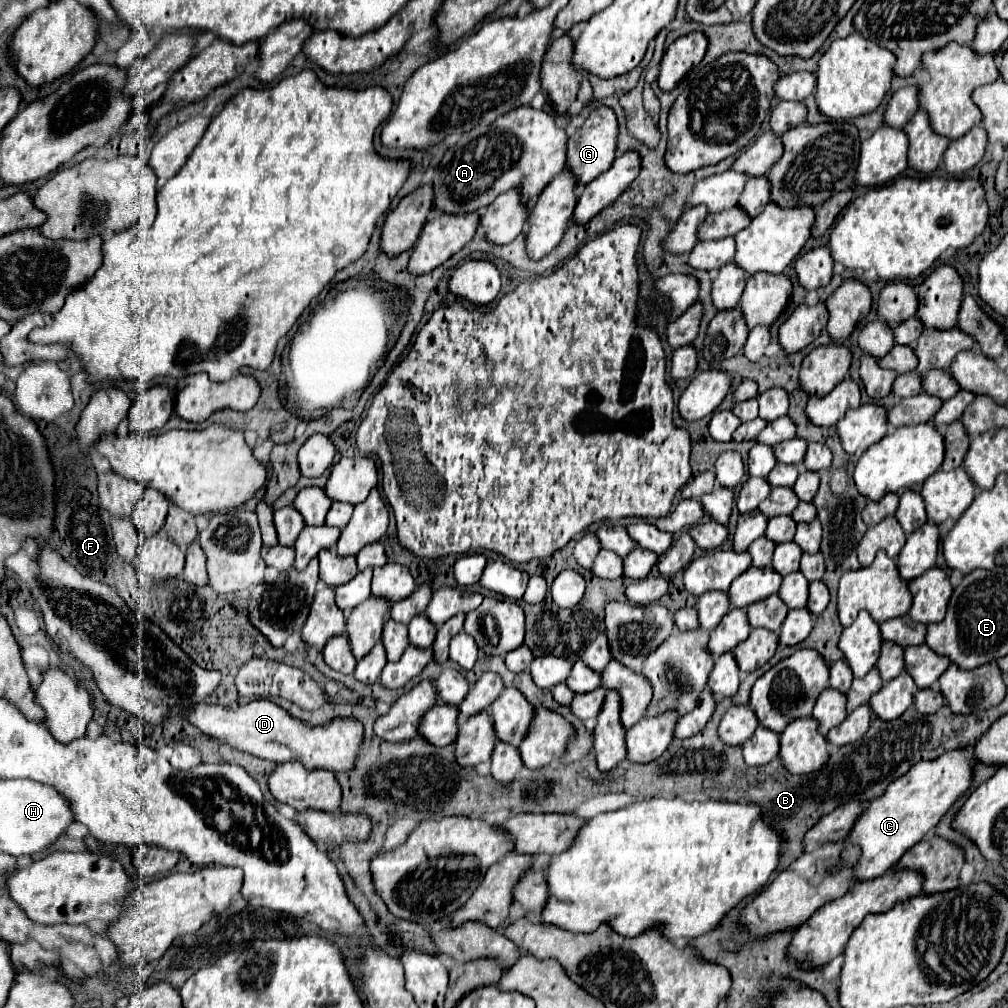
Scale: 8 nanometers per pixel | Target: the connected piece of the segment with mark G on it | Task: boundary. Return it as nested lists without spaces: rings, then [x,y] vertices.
[[[600,106],[590,112],[586,118],[582,130],[578,128],[572,136],[568,136],[566,144],[566,170],[572,172],[578,188],[584,188],[588,182],[592,182],[596,176],[606,172],[616,156],[616,136],[618,136],[618,124],[616,116],[610,108]]]

